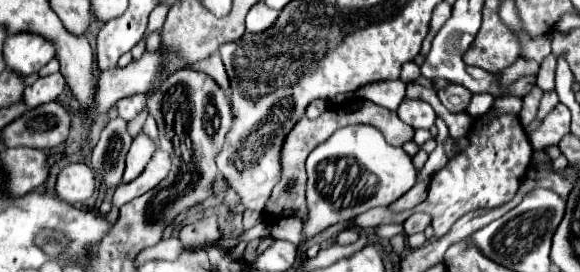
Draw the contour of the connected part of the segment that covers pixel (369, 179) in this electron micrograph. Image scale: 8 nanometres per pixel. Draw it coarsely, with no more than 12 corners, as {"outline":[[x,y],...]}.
{"outline":[[369,125],[307,157],[307,239],[417,181],[411,157]]}

